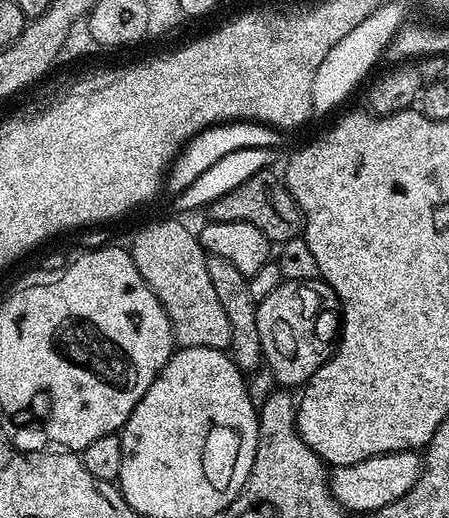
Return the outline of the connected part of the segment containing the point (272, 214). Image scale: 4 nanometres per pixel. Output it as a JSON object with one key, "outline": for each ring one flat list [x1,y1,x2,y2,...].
{"outline":[[266,170,255,173,230,193,215,198,207,207,208,219,219,222,247,222,255,226,255,230,263,230,265,237,277,246,284,244,286,240,298,239,303,232,301,211,295,198,275,172]]}

